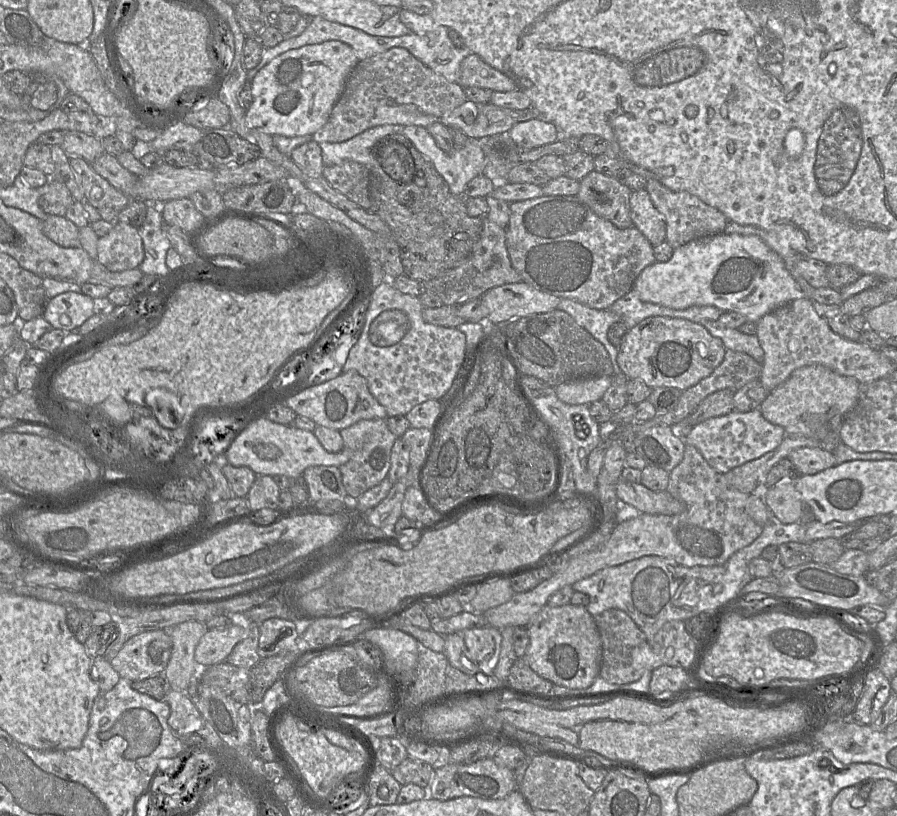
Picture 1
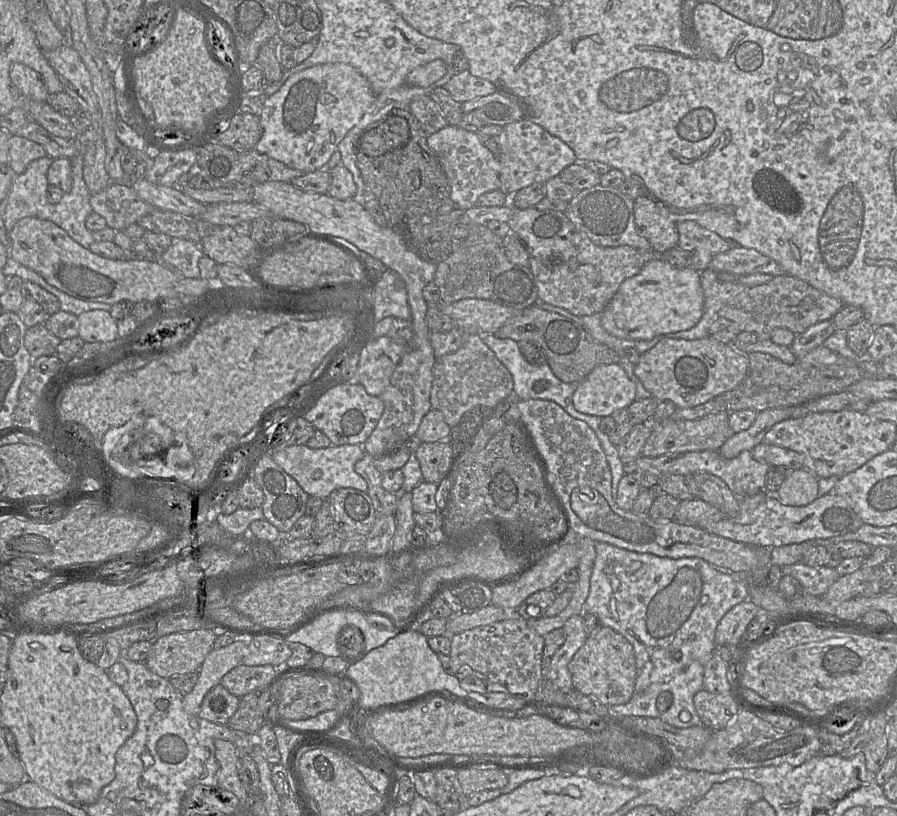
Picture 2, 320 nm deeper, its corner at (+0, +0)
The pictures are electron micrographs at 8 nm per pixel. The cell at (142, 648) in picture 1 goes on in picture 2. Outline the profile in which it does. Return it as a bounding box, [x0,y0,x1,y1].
[146,629,217,679]

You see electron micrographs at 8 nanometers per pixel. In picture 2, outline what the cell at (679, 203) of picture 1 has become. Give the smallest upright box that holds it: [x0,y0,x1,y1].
[676,220,733,272]

